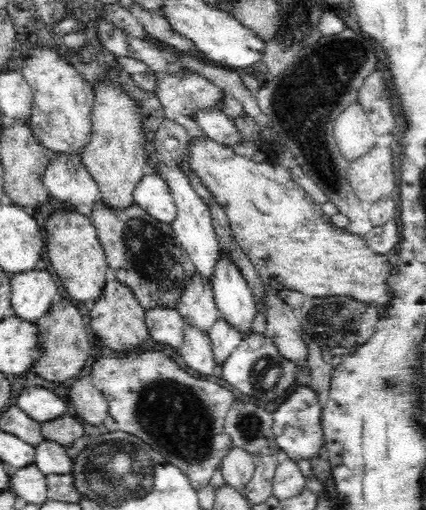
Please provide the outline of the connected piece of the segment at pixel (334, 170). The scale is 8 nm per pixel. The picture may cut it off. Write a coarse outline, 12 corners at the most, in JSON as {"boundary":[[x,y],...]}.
{"boundary":[[346,27],[254,96],[297,165],[364,237],[367,206],[333,138],[376,69]]}

